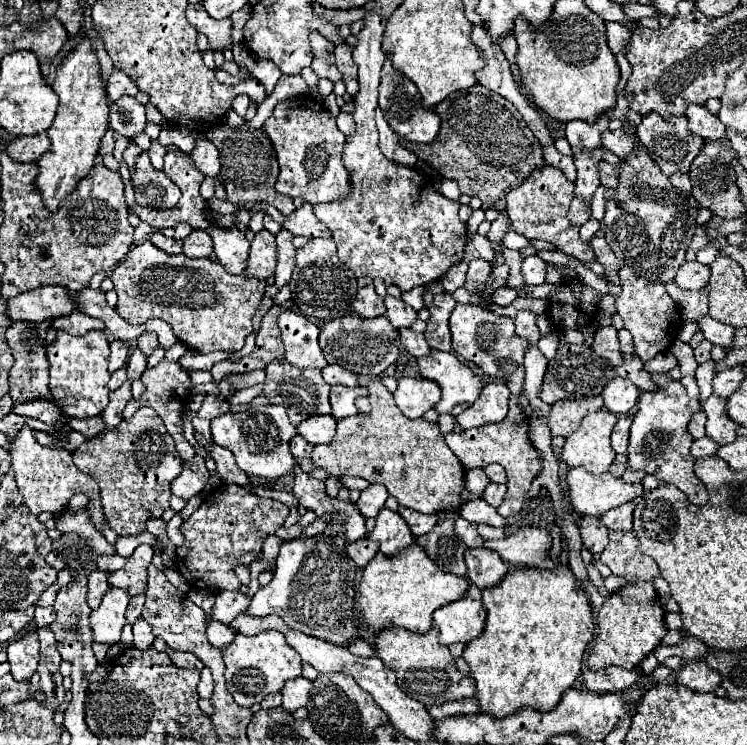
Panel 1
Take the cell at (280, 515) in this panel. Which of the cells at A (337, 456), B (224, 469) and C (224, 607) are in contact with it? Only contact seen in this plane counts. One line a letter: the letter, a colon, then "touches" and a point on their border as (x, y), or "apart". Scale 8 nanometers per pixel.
A: apart
B: touches (240, 486)
C: touches (227, 589)

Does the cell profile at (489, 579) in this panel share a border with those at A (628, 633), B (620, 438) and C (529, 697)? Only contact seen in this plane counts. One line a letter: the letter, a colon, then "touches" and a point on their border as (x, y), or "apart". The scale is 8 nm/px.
A: apart
B: apart
C: touches (498, 582)

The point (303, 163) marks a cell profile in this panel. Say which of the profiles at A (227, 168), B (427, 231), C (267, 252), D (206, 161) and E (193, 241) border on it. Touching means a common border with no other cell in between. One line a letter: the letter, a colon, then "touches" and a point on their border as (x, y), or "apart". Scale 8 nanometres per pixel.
A: touches (277, 164)
B: touches (348, 178)
C: apart
D: apart
E: apart

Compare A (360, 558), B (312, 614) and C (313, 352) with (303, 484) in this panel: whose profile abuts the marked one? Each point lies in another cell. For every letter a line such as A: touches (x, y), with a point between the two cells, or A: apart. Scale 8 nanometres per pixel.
A: touches (356, 540)
B: touches (335, 535)
C: apart

